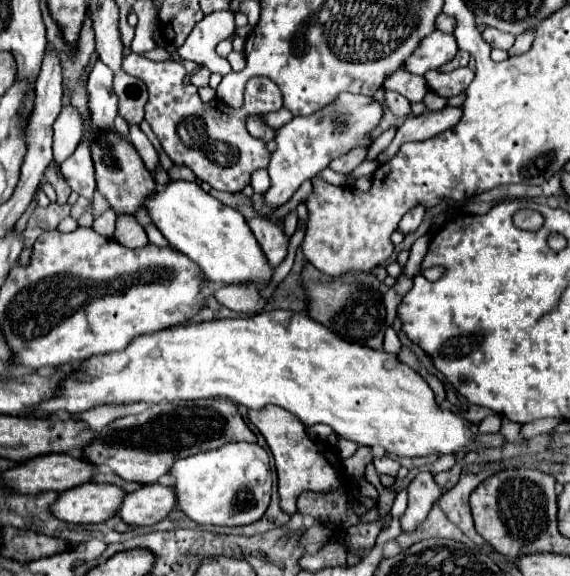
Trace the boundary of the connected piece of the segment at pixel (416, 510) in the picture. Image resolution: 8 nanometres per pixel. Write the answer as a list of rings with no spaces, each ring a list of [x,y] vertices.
[[[421,471],[407,487],[409,493],[409,505],[405,515],[401,517],[403,531],[415,529],[421,521],[425,521],[431,505],[441,497],[441,487],[433,481],[433,475],[429,471]]]

